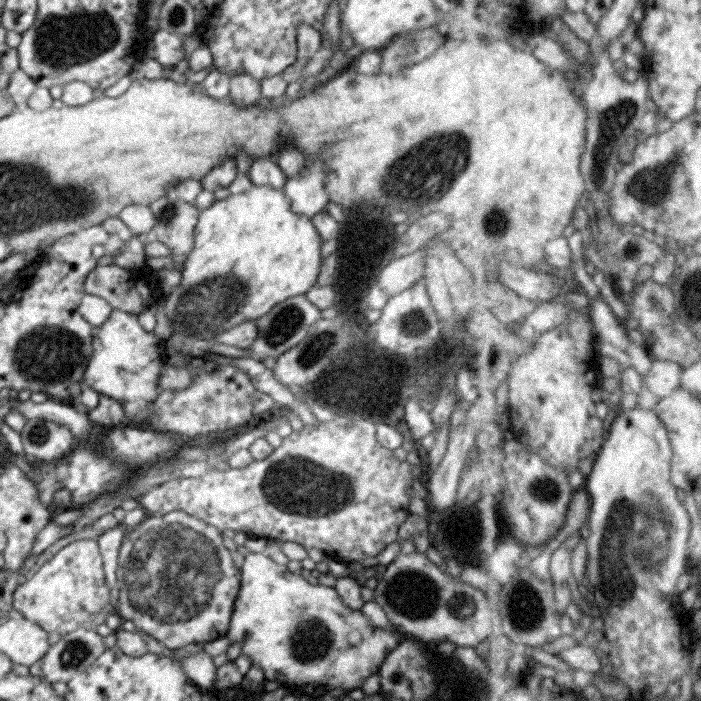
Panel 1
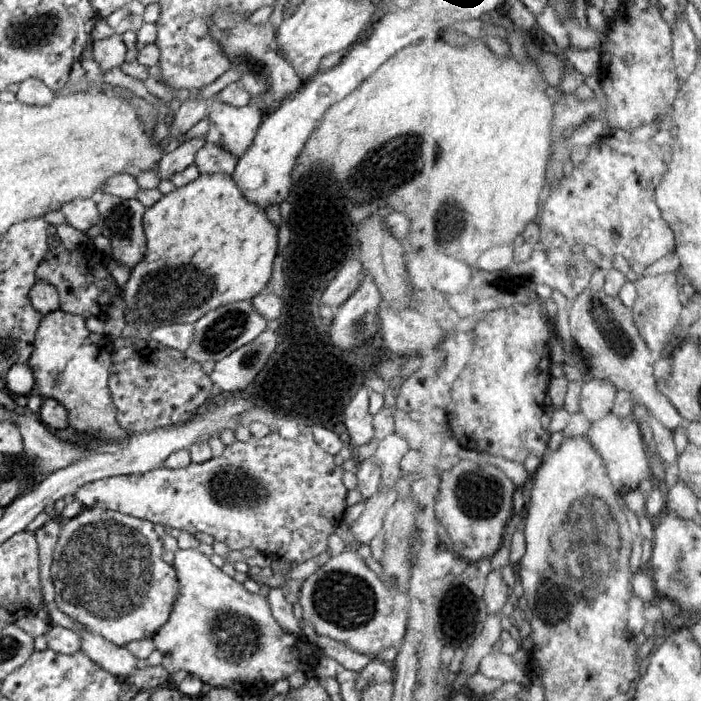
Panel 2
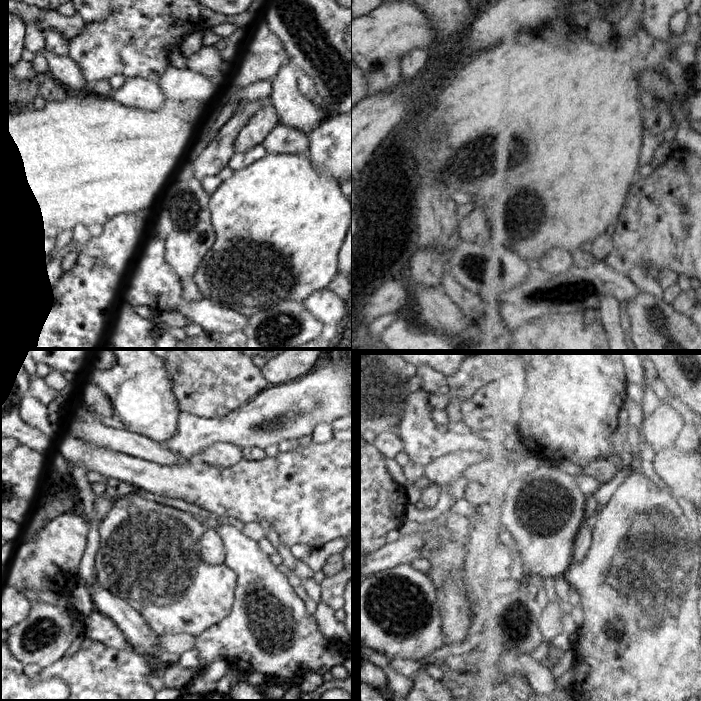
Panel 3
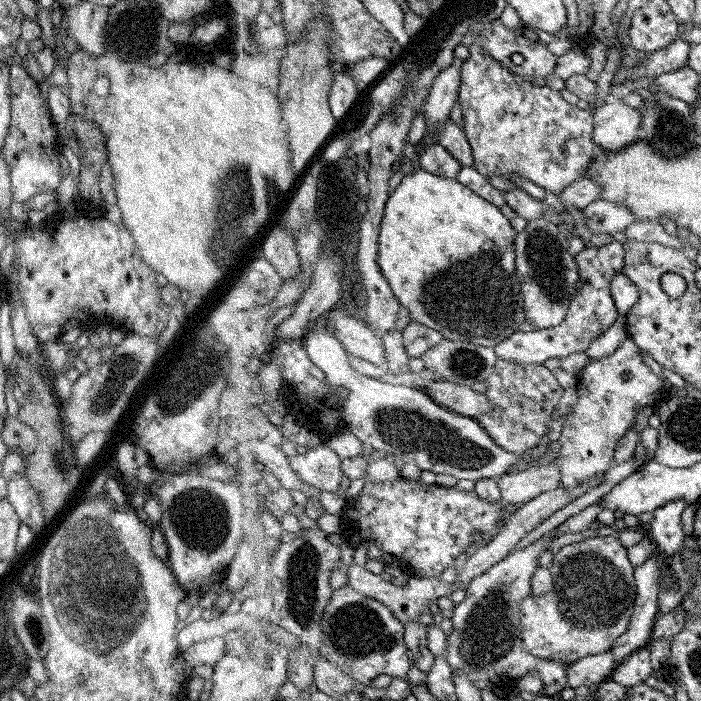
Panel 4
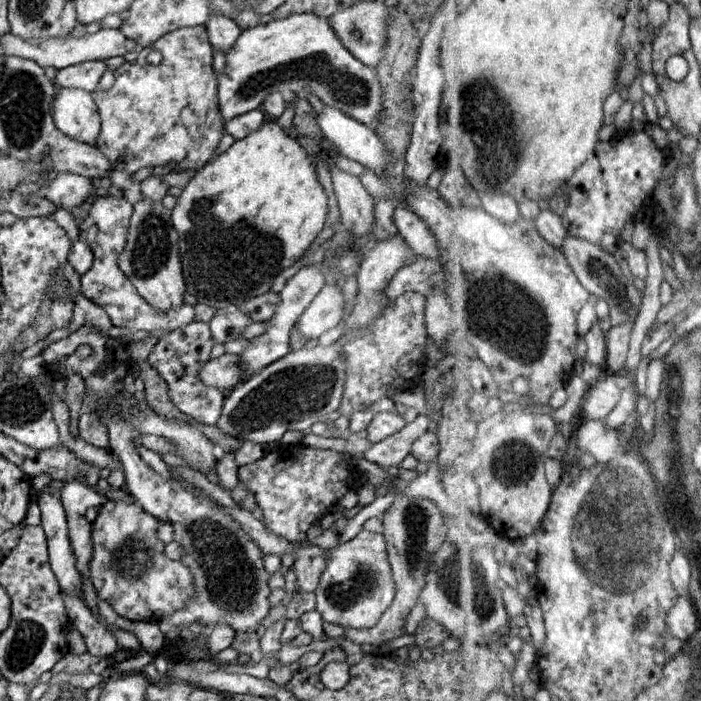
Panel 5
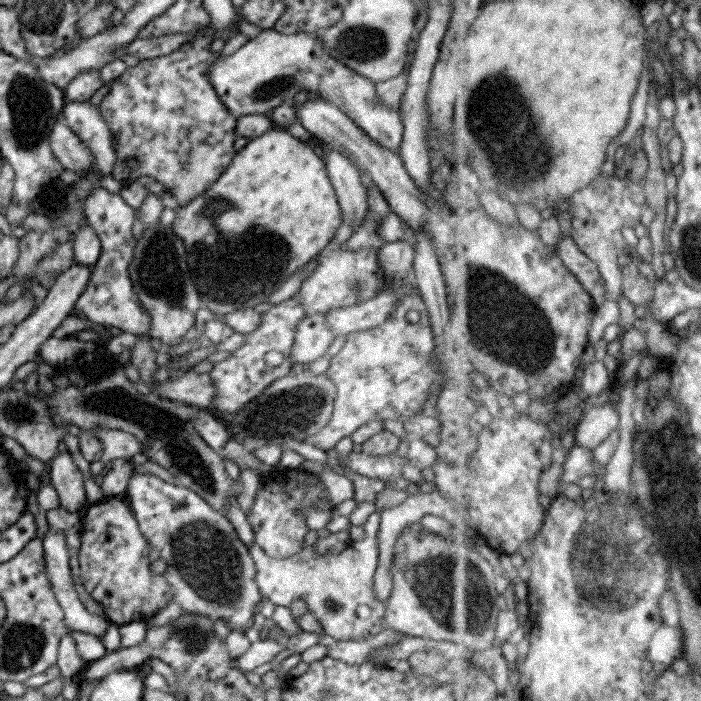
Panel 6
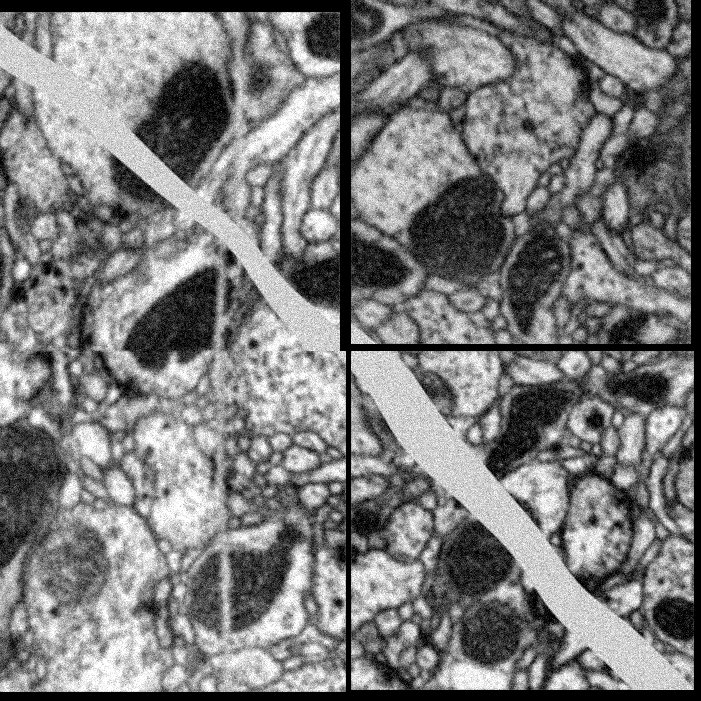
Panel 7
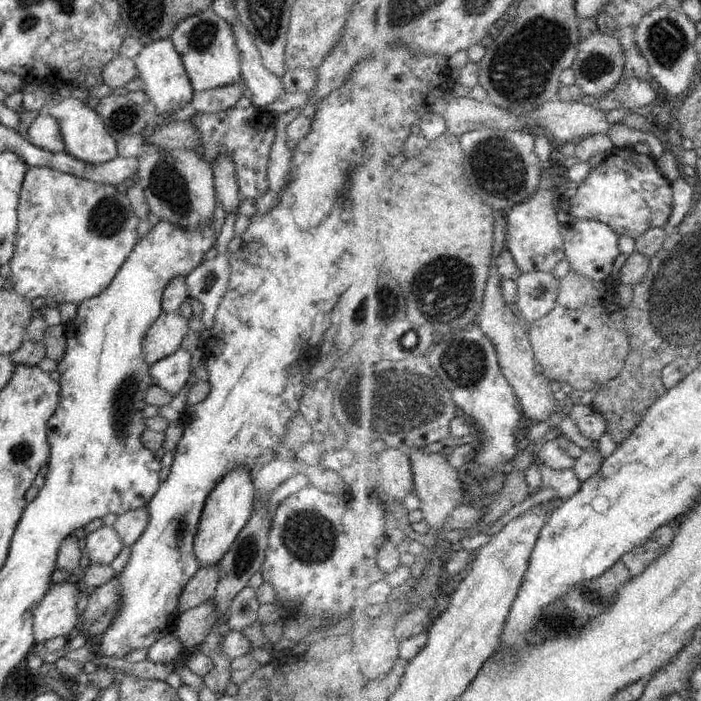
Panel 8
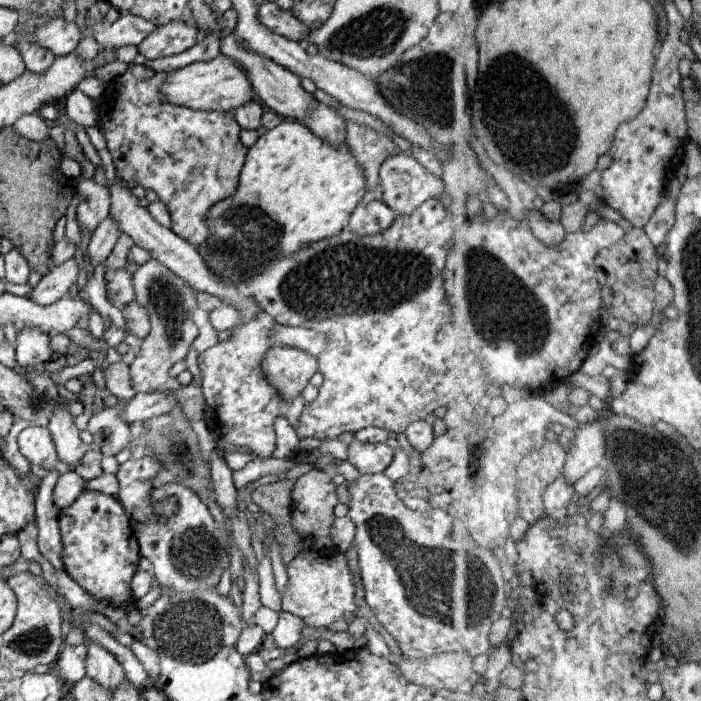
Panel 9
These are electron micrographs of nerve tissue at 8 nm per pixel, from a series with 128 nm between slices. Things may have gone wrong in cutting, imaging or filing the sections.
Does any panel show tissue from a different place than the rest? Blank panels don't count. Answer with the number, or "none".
8

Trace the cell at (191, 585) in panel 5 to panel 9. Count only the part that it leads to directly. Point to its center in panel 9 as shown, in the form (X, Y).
(100, 550)

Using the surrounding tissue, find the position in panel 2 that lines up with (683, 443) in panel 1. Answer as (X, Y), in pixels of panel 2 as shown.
(626, 457)

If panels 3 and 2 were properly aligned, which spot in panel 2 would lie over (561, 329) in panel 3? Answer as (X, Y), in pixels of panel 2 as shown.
(496, 321)

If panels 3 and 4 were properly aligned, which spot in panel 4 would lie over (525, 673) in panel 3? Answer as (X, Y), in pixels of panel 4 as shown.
(224, 693)

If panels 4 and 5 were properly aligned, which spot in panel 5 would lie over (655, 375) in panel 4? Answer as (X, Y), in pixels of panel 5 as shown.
(54, 351)

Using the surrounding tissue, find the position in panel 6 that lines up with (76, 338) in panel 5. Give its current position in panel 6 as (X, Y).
(77, 343)

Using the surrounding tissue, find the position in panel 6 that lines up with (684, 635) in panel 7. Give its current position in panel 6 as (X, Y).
(23, 661)

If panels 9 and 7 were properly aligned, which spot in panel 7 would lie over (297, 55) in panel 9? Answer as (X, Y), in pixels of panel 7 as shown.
(408, 32)

